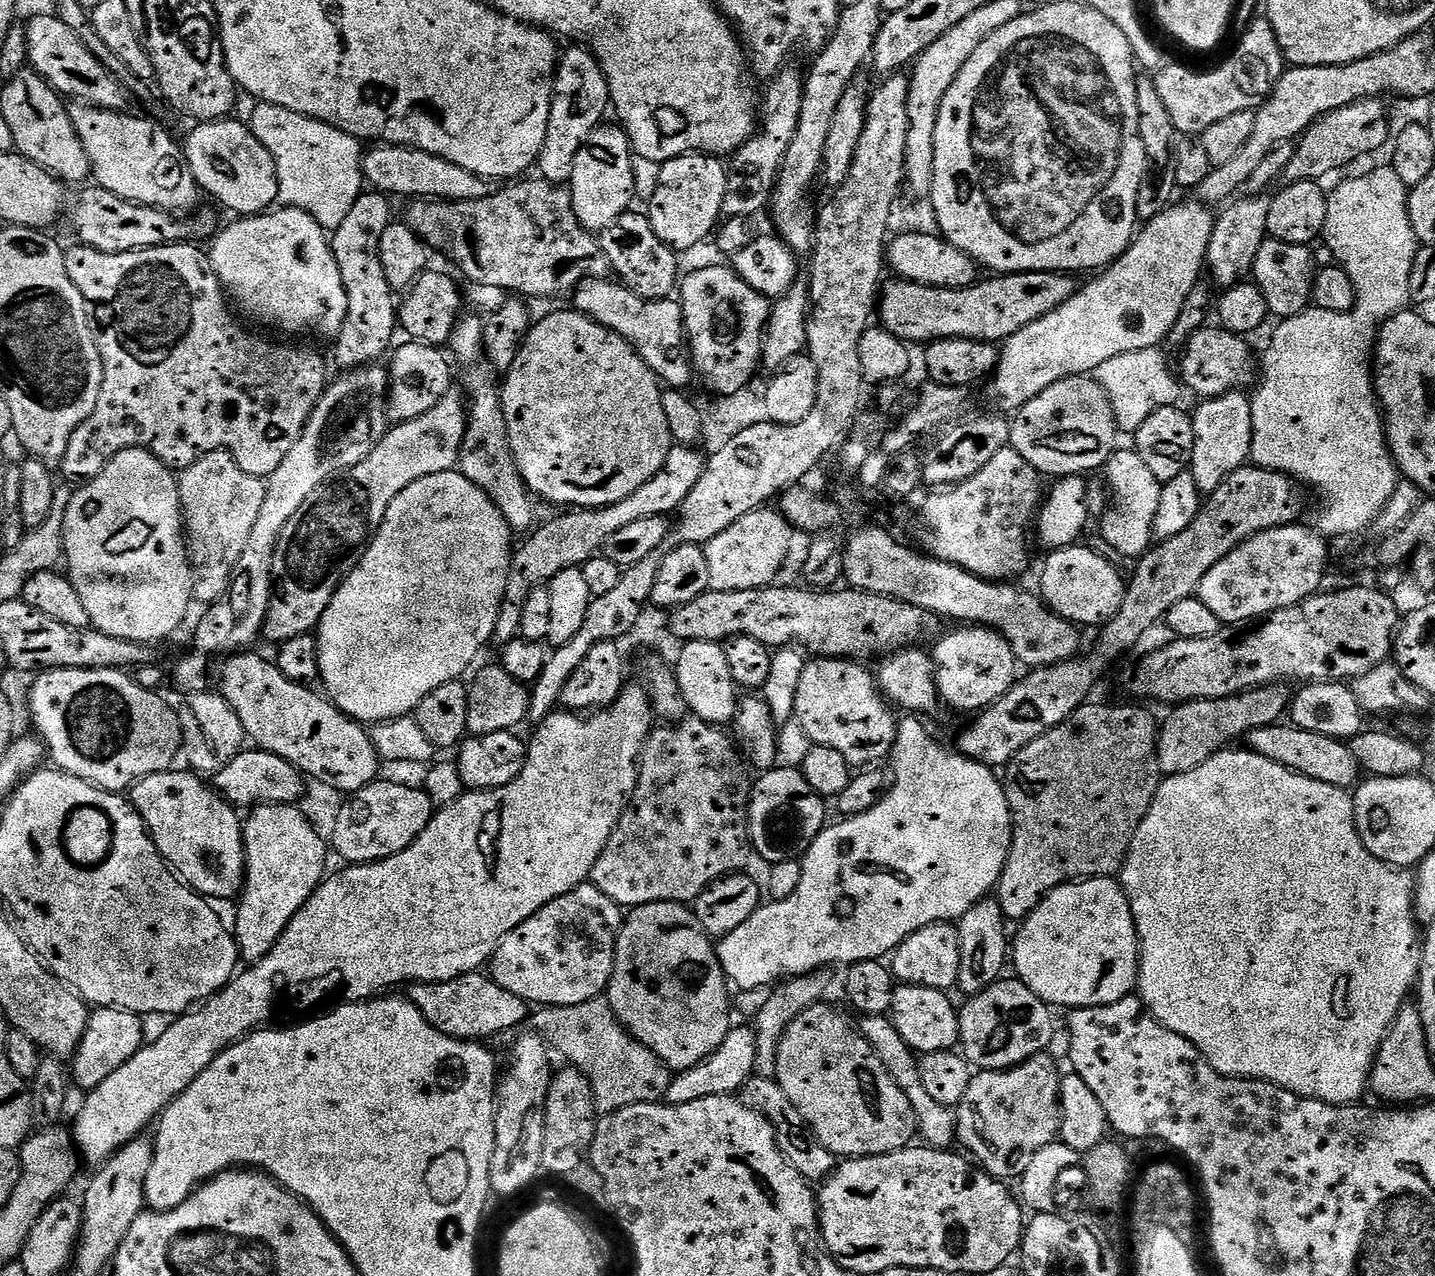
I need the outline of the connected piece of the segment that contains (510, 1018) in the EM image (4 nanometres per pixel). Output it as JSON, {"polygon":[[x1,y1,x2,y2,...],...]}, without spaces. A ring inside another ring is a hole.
{"polygon":[[483,971,471,972,450,982,413,983,408,990,407,999,411,1000,414,1006,418,1006,418,1010,422,1010,429,1022,438,1030,442,1030,442,1034,452,1036,455,1040,488,1042,491,1036,518,1027,530,1016,528,1001,518,998,518,994,510,994,510,990,502,990,502,986,498,986,498,982,494,982,491,975]]}

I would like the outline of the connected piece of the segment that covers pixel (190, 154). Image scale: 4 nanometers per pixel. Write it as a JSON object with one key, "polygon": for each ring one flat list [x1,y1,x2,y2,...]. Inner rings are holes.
{"polygon":[[233,118,210,120,195,125,196,129,188,136,186,143,186,159,194,174,196,183,205,193,208,192,224,208,236,212,237,217,247,218,259,216,271,209,278,201,278,174,274,166,274,158,270,158,270,150,254,138,251,127,247,123,239,124]]}

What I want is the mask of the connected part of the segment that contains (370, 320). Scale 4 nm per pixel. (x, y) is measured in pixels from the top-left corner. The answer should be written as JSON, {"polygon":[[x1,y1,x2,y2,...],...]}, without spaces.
{"polygon":[[375,190,365,191,358,198,358,202,350,206,350,214,346,214,342,226,335,228,330,236,332,253,338,262,338,270,342,270,342,286,346,286,346,322,342,322,342,330,334,338,336,364,340,370,363,368,377,363,381,359,379,356,393,347,392,335,398,332,398,300,390,282,386,282,386,270,382,270,382,254,380,253,382,233,394,220,392,208,388,204,391,204,389,197]]}

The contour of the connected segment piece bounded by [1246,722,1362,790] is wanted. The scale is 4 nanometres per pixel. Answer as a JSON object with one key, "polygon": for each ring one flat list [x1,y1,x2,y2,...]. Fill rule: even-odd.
{"polygon":[[1288,722,1271,724,1248,733,1246,744,1251,751,1270,758,1270,762,1278,762,1290,770,1300,772,1318,782,1326,782,1330,786,1352,790,1357,787,1362,776,1358,758,1354,758,1351,747,1345,741,1326,738,1326,734,1310,734,1310,730,1302,730]]}

